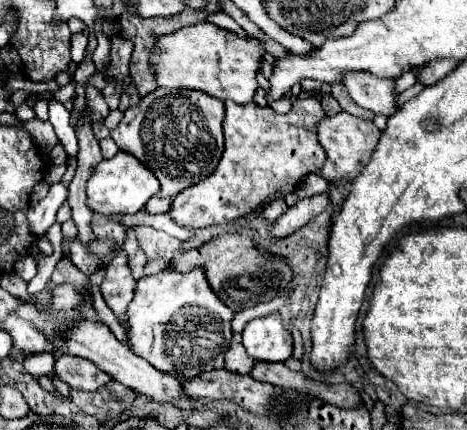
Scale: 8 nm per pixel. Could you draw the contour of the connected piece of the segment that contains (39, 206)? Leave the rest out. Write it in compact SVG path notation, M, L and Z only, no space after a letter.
M56 182L50 186L50 192L40 202L32 204L28 208L28 226L32 228L34 236L44 236L48 228L56 222L56 212L62 206L62 202L68 196L68 188L62 182Z

